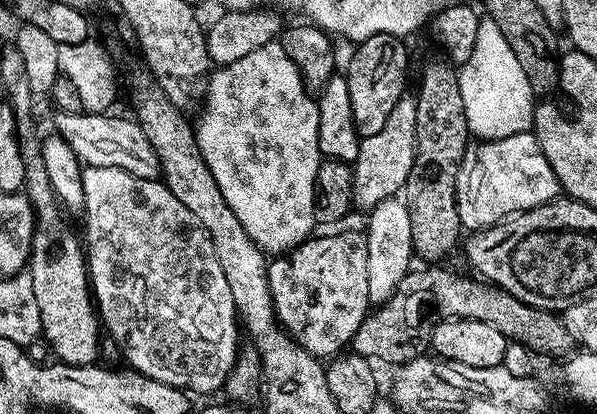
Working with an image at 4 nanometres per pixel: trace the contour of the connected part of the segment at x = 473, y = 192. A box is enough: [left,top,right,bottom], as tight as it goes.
[456,133,560,232]

